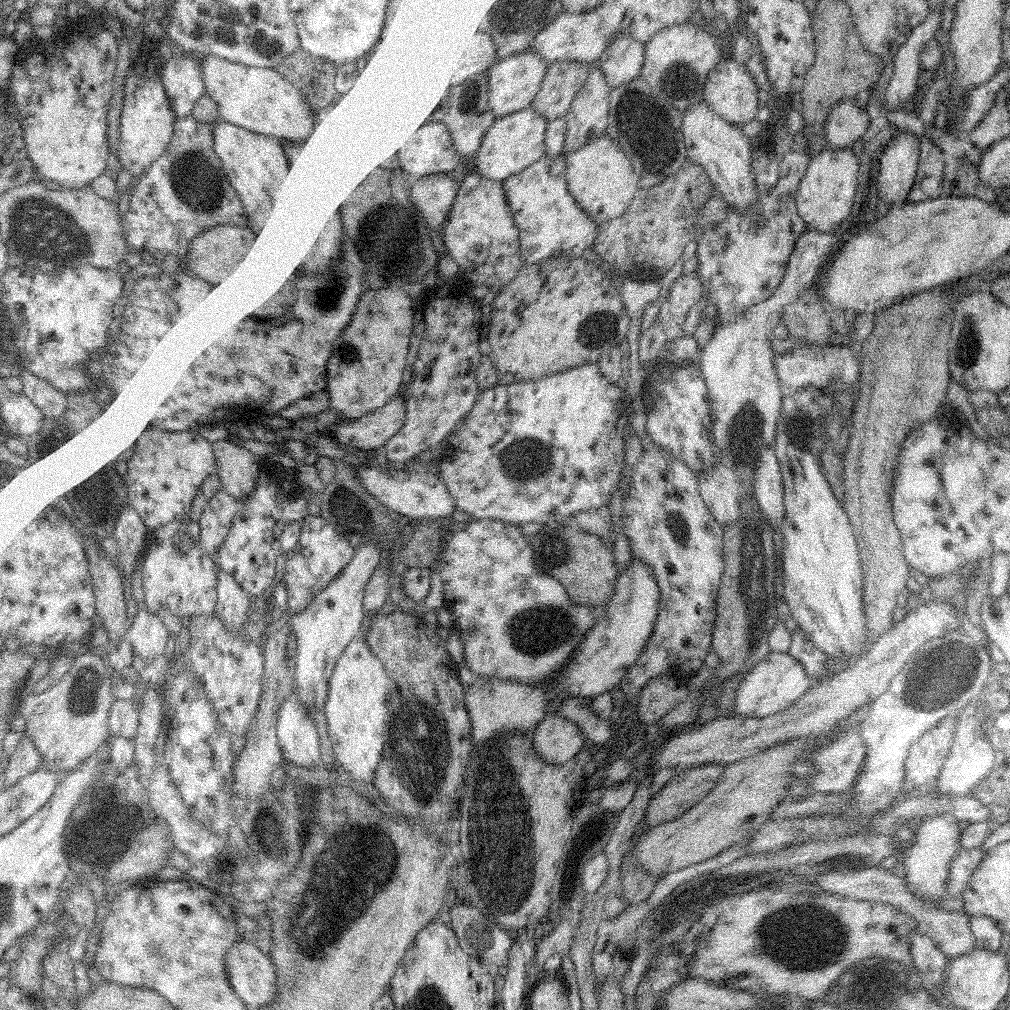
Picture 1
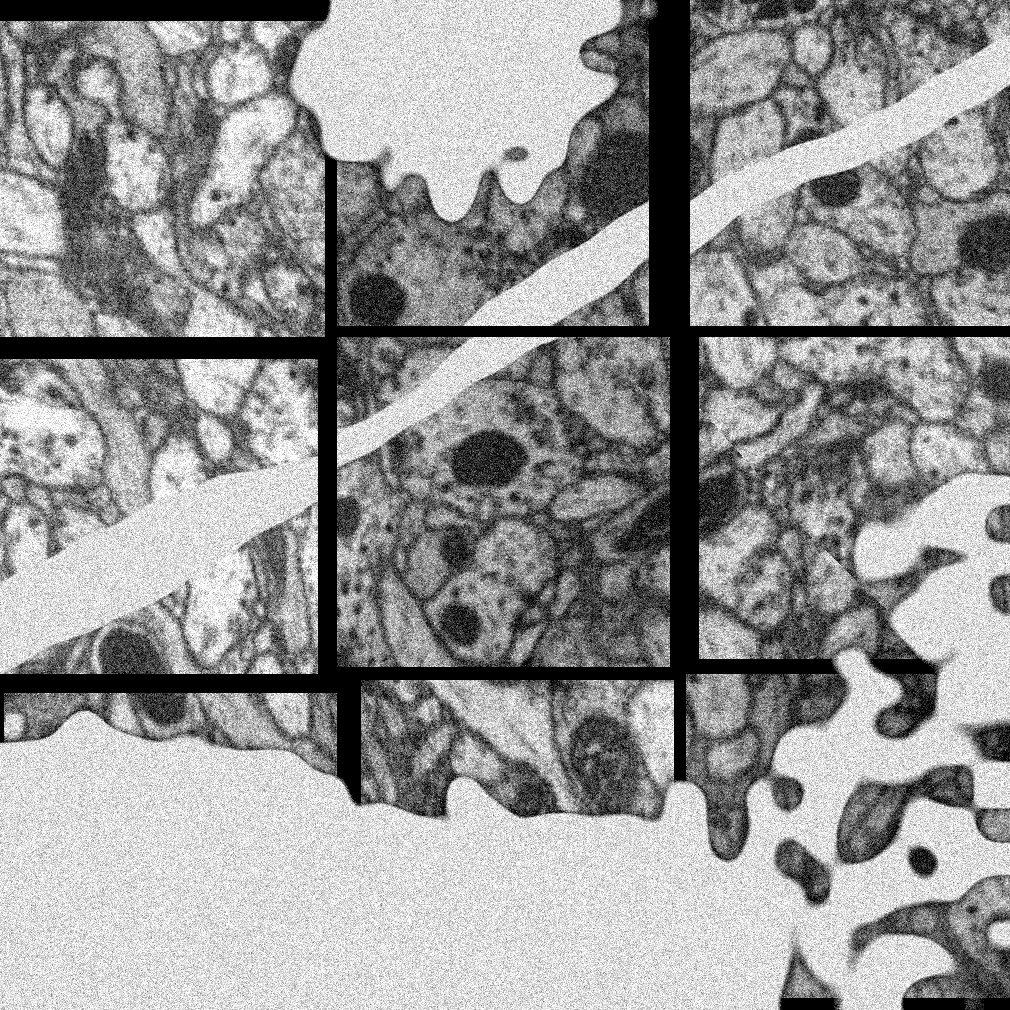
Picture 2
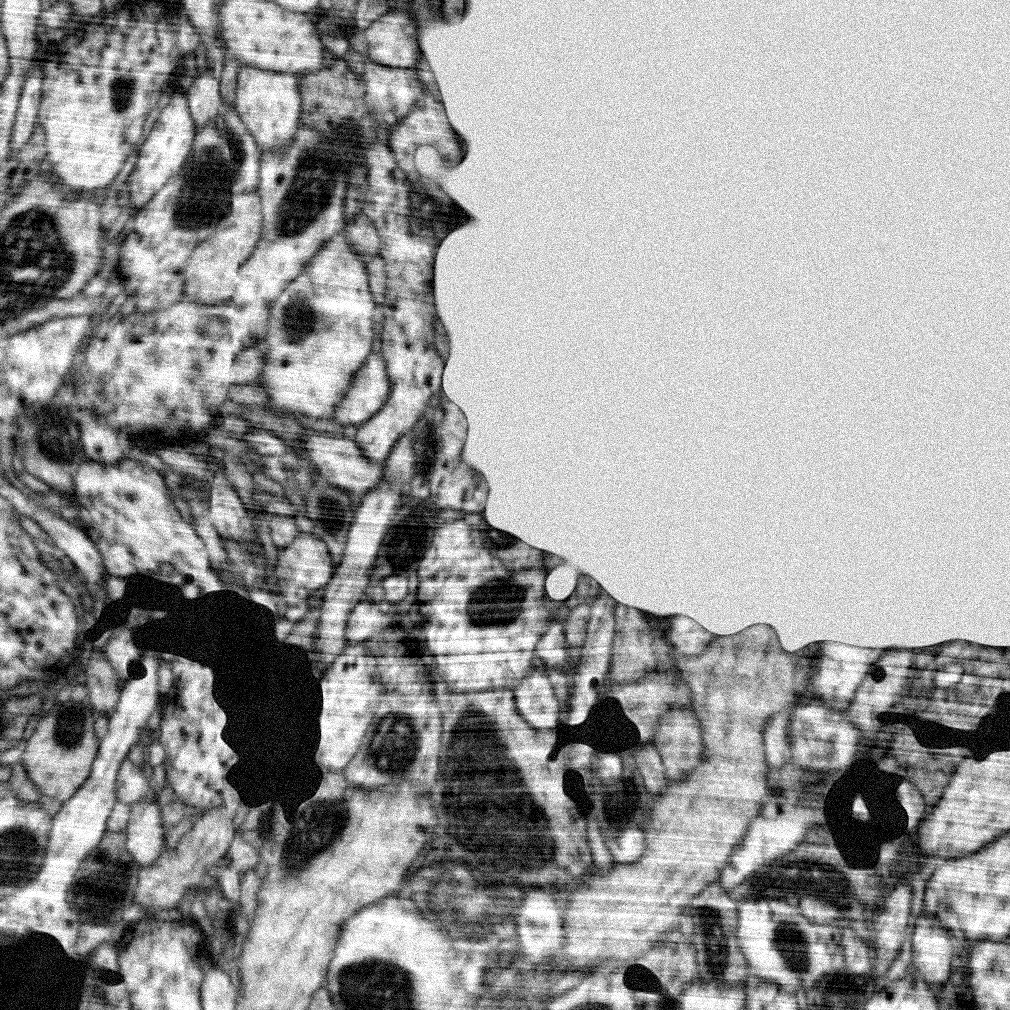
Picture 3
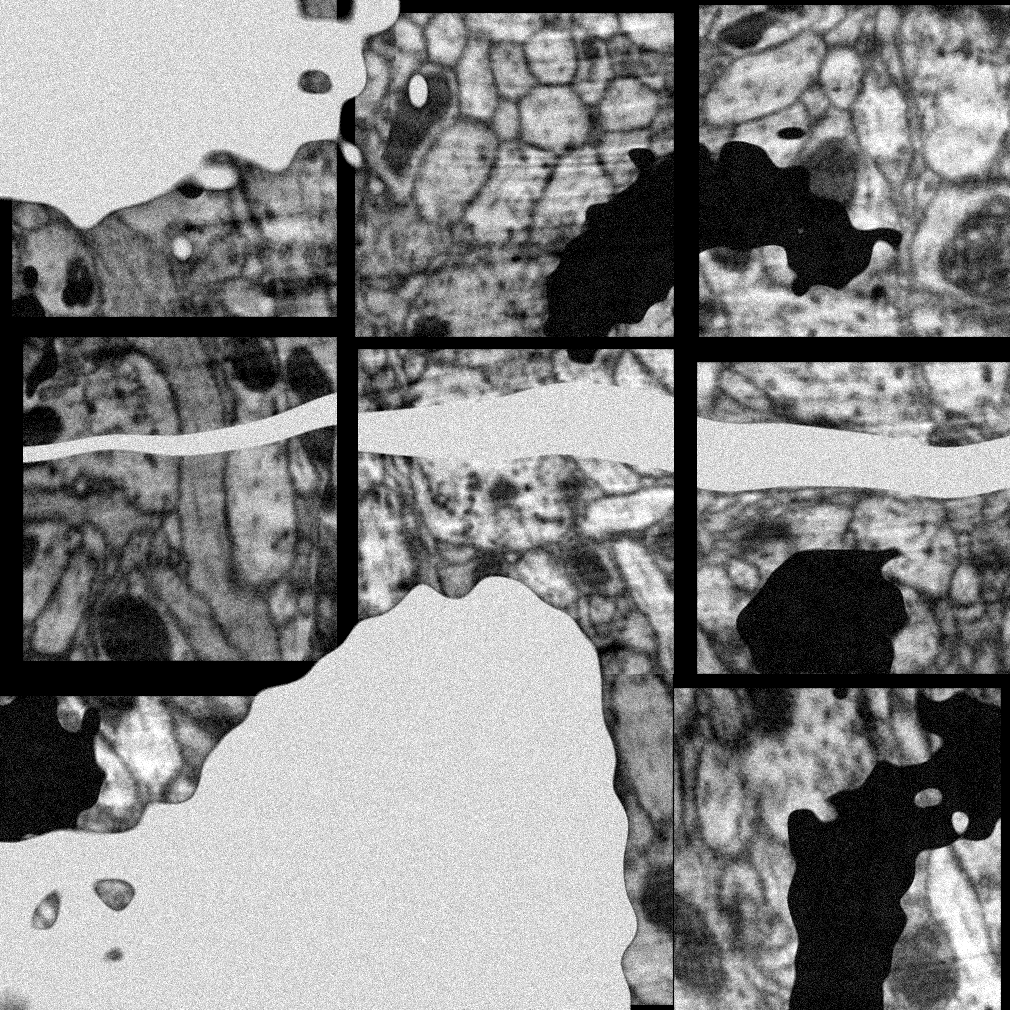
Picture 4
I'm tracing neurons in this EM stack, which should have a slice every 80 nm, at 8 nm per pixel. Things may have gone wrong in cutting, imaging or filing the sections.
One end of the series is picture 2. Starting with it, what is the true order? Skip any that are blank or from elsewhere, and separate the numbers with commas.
2, 1, 4, 3

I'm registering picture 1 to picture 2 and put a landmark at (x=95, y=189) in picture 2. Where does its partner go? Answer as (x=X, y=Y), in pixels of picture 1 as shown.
(x=859, y=215)

